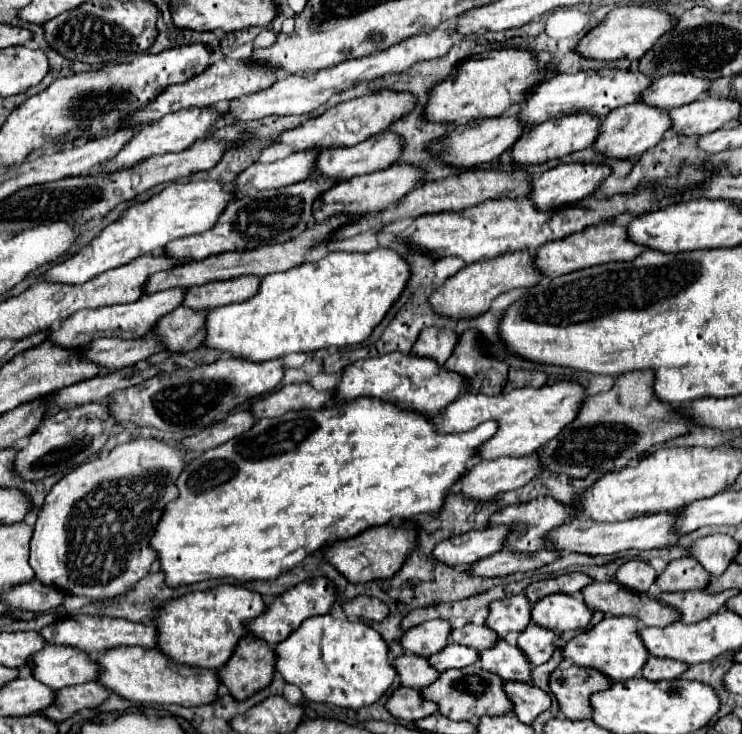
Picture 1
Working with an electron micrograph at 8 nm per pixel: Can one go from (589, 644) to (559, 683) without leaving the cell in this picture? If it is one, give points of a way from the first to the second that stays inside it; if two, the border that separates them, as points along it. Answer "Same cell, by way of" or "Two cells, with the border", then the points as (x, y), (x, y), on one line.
Two cells, with the border (566, 663), (571, 662), (576, 666), (592, 667), (600, 670), (608, 678), (611, 678), (613, 682)

